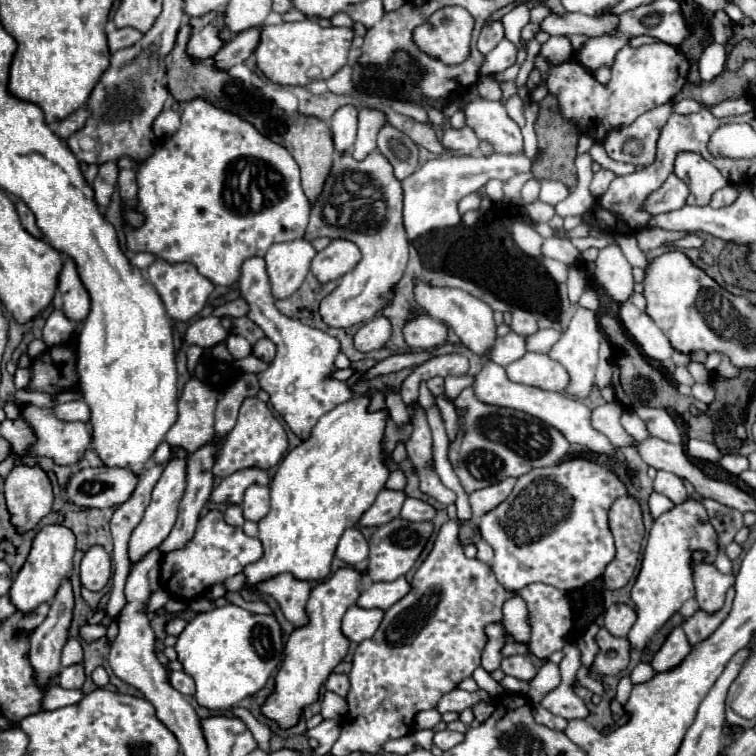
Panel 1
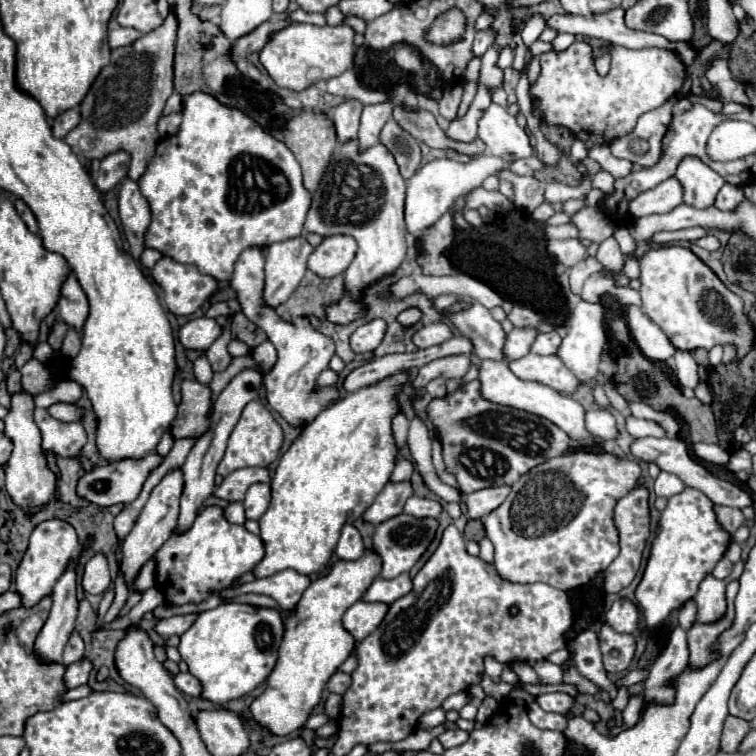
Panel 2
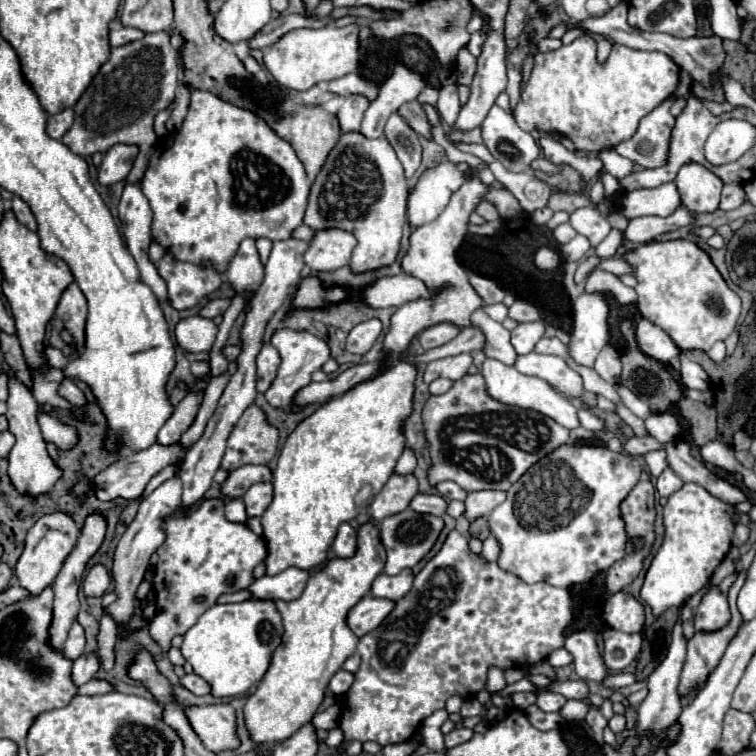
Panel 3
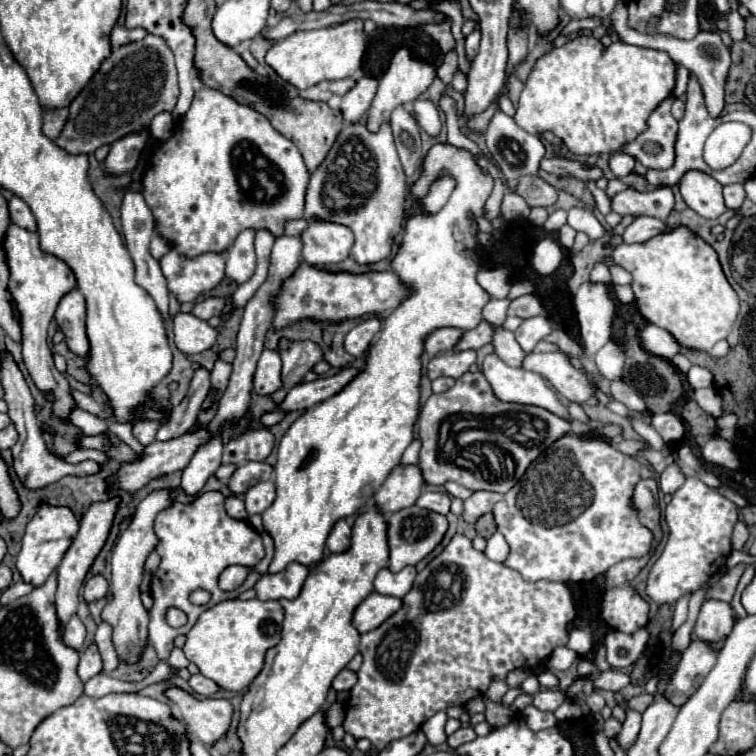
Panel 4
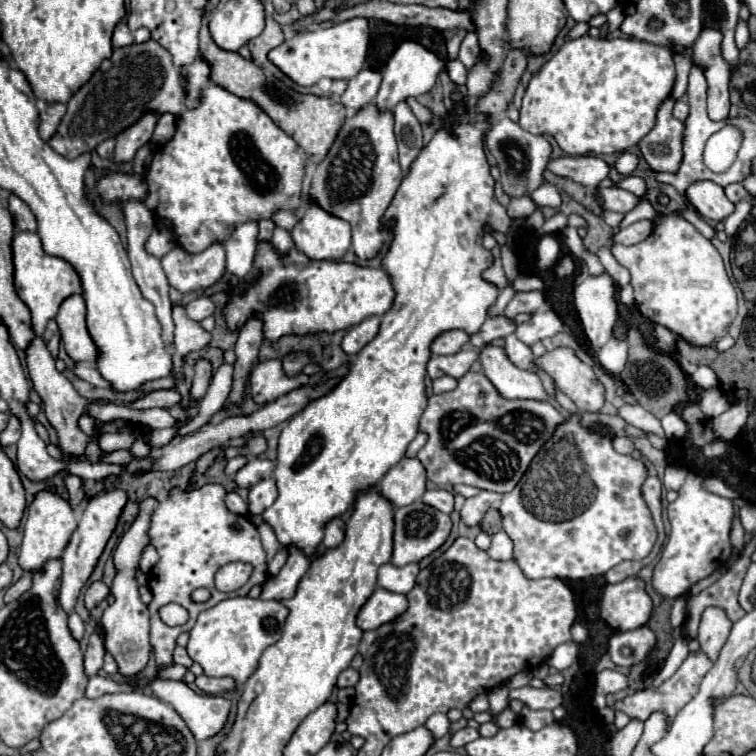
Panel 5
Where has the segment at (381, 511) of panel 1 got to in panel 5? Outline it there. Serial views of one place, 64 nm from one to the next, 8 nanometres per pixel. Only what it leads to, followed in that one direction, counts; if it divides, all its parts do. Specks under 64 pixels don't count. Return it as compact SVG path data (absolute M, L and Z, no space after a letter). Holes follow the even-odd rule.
M404 456L386 472L378 490L394 508L410 506L426 492L426 472L422 472L422 464L418 464L416 458L410 460Z

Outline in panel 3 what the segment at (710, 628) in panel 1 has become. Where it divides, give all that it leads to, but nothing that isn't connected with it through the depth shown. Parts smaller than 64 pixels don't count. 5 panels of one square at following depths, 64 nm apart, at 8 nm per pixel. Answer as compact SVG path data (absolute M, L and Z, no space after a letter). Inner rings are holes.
M744 572L738 574L738 578L728 590L728 602L730 602L730 612L732 612L730 622L724 628L714 630L714 632L694 632L694 636L688 640L688 656L682 670L682 684L678 688L680 694L686 694L698 682L706 680L706 676L718 666L728 642L738 632L742 618L736 608L736 596L744 584L744 576L746 576Z

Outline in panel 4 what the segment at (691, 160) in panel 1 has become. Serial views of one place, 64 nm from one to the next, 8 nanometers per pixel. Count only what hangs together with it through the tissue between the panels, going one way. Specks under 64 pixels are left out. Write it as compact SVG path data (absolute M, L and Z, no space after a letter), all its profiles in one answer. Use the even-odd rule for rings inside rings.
M688 170L678 182L678 190L688 208L704 218L718 218L722 212L726 212L722 184L700 170Z

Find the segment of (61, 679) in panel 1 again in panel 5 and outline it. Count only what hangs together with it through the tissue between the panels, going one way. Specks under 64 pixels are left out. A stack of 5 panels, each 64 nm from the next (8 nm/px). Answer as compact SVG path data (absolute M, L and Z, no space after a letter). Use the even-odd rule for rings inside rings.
M94 632L90 636L90 644L84 652L84 674L96 676L102 668L102 658L104 658L104 640L100 638L98 632Z

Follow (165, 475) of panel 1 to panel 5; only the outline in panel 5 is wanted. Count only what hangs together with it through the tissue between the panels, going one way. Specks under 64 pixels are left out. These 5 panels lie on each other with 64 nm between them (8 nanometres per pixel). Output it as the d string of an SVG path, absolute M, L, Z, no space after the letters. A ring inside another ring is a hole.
M156 498L142 500L136 520L132 522L128 532L118 542L118 546L114 550L116 576L114 576L112 586L110 586L114 602L102 614L102 628L106 630L106 648L114 656L114 660L118 662L120 672L126 674L126 676L132 676L132 674L140 672L146 666L148 656L150 656L150 648L152 648L150 642L148 642L148 606L140 600L138 582L136 582L136 570L140 566L140 556L142 556L144 548L150 544L148 528L150 528L152 512L158 508L158 504L160 502Z

